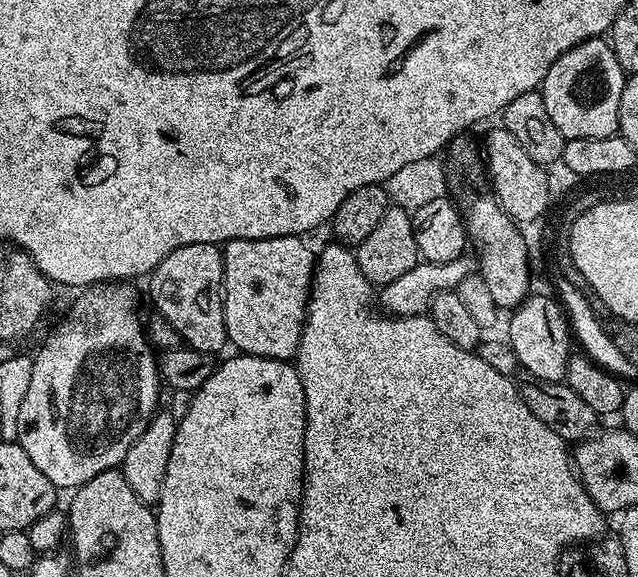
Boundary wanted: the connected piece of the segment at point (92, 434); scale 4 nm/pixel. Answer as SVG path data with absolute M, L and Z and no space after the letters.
M105 281L98 285L81 288L77 292L80 294L73 299L68 314L49 331L48 338L41 343L40 350L32 357L33 371L31 372L30 387L26 390L26 399L22 400L22 407L19 408L16 441L22 447L22 451L26 451L26 455L30 455L34 467L38 467L38 471L42 471L42 475L46 475L46 479L50 479L50 483L54 483L57 490L75 491L90 479L94 479L94 475L107 469L117 468L123 462L126 451L130 451L134 439L138 439L138 435L142 435L142 431L146 431L148 422L157 412L158 406L156 404L160 401L160 389L162 390L158 357L154 352L152 342L148 340L142 317L140 321L140 313L136 310L136 289L134 286L135 284L122 281Z

